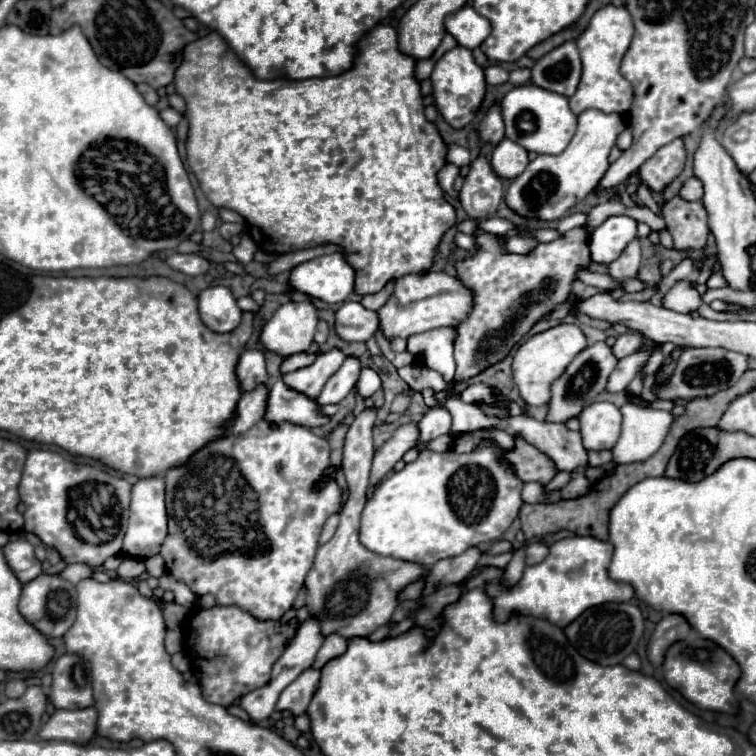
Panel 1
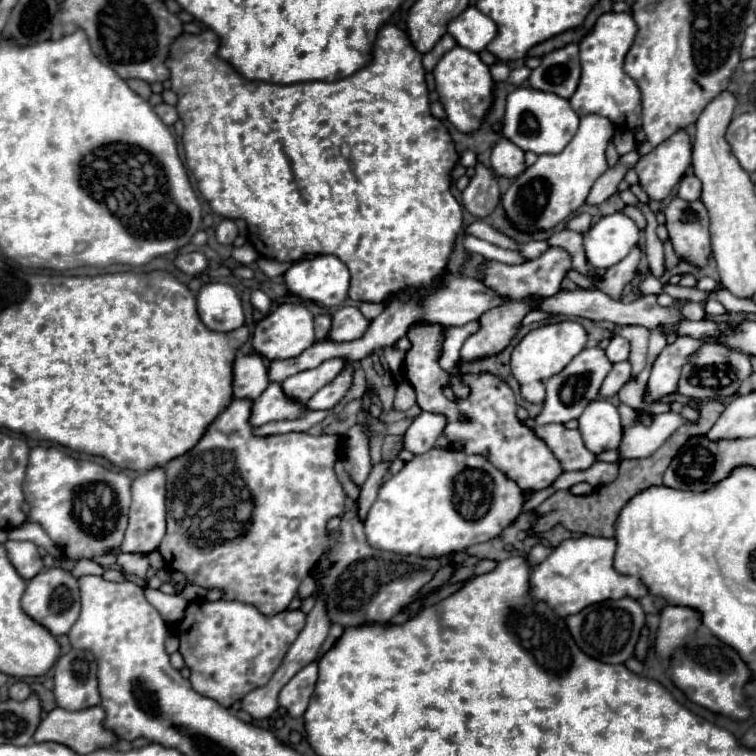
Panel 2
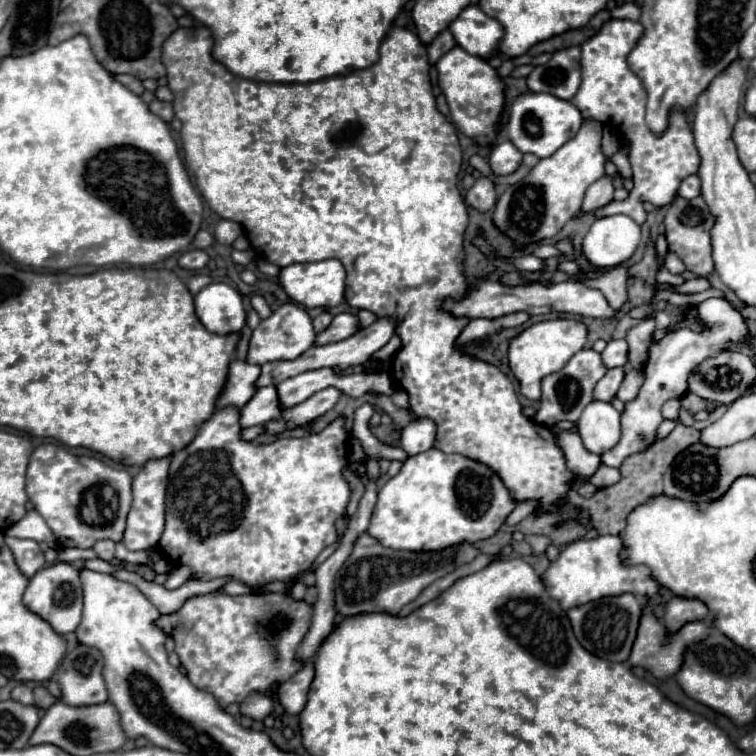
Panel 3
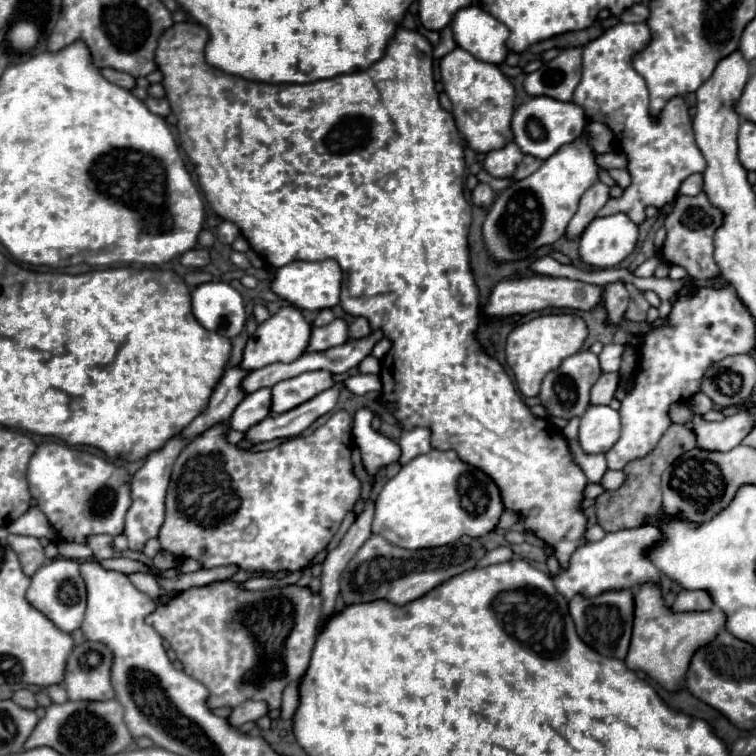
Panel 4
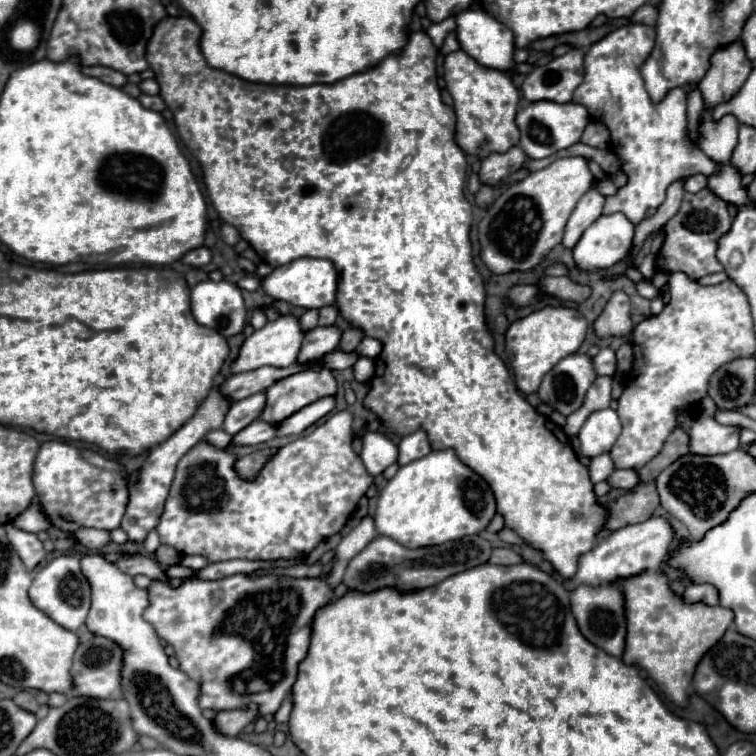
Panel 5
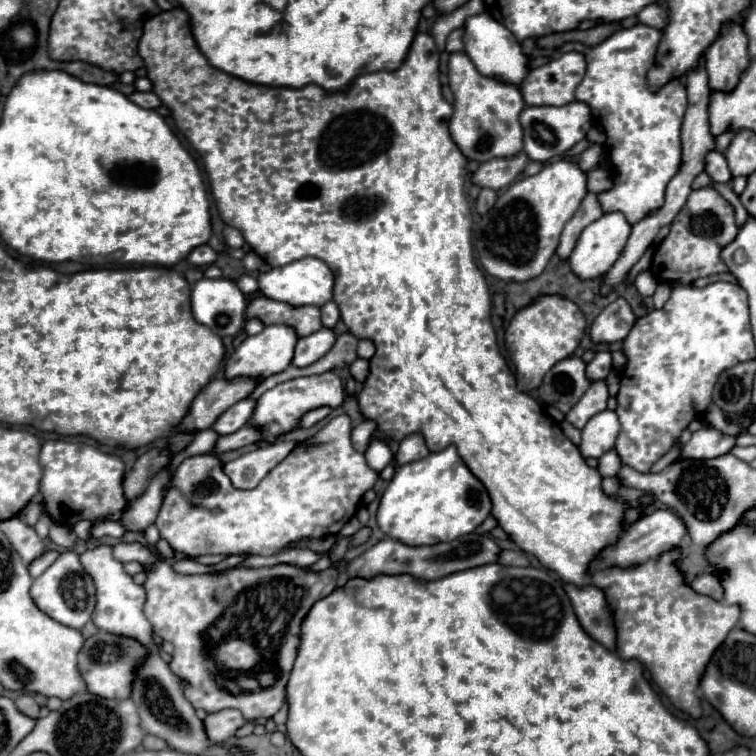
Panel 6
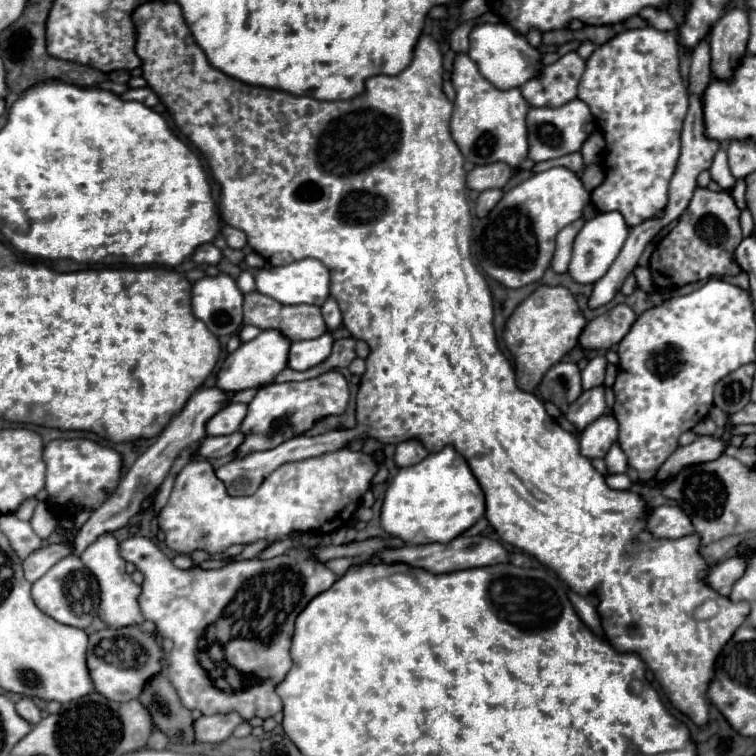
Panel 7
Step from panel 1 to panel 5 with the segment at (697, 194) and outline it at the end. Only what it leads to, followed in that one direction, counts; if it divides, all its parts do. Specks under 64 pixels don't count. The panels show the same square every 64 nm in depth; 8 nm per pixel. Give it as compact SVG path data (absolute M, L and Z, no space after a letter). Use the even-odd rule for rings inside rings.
M694 174L686 180L686 192L698 192L706 186L708 186L708 176L704 176L704 174Z

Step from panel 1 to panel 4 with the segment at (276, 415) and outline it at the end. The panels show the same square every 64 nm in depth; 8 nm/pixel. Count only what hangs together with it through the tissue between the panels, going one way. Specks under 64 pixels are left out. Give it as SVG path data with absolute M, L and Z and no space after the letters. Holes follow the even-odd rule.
M270 388L256 390L254 394L248 394L232 412L228 428L230 430L248 430L250 426L264 420L270 412Z

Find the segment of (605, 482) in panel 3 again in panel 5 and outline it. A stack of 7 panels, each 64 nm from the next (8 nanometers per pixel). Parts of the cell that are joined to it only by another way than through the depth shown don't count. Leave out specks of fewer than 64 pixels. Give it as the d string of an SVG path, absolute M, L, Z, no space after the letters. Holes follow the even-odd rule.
M616 470L608 482L614 486L614 488L624 488L624 490L630 490L634 486L640 484L640 474L634 472L634 470Z

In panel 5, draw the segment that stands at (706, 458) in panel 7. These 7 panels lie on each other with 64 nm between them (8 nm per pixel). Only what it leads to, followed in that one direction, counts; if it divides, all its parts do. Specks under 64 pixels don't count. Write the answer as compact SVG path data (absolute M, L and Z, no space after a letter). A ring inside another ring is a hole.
M704 414L694 418L694 426L690 430L690 454L714 456L736 448L740 448L738 426L722 426Z

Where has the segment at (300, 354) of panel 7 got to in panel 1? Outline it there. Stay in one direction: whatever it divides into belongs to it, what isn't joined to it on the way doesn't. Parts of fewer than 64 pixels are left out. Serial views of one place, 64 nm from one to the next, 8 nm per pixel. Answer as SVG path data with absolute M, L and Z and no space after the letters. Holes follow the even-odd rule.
M344 302L336 312L336 334L346 342L366 342L378 330L378 314L358 302Z

